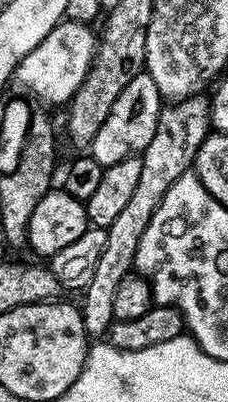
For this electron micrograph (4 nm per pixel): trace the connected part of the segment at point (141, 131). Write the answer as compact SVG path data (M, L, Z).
M145 71L137 73L132 83L128 83L128 87L120 91L116 103L112 103L112 111L108 111L104 127L100 127L100 131L96 131L96 139L92 139L89 156L105 167L112 163L120 163L120 159L143 153L148 143L152 143L152 135L156 135L156 123L163 104L164 98L152 80L152 75Z

